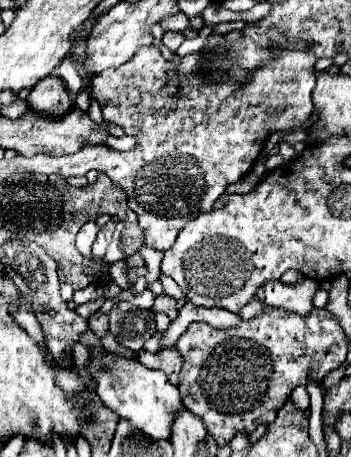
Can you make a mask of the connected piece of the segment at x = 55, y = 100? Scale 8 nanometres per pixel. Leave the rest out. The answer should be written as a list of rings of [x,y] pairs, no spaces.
[[[52,75],[32,87],[26,103],[32,111],[44,111],[44,115],[62,115],[64,111],[72,109],[72,99],[64,81]]]

